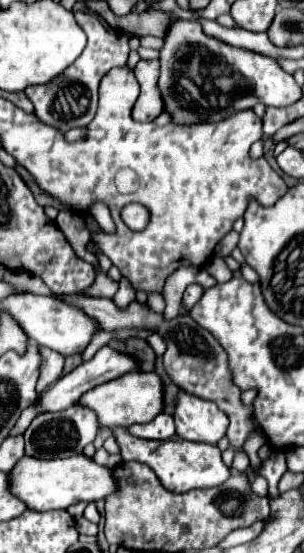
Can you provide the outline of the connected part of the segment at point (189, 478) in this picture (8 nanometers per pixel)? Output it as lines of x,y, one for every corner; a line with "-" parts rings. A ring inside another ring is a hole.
113,428
115,438
121,448
121,456
125,462
141,462
147,464
157,478
163,482
163,486
171,492
187,492
191,488
213,488
223,484
231,476
231,468
221,462
221,450
215,444
197,444
183,438
169,438
169,440
143,440
131,436
125,428

